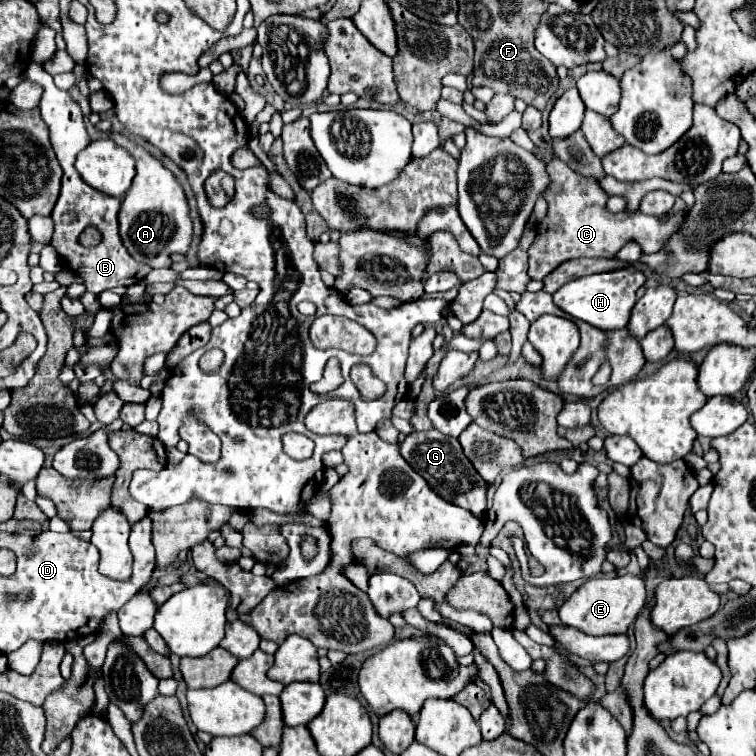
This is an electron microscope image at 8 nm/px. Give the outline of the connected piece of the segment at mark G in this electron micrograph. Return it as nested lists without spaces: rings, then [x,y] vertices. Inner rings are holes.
[[[437,430],[411,432],[399,444],[399,450],[401,450],[401,456],[405,456],[405,460],[415,468],[415,472],[419,472],[441,498],[451,500],[453,504],[469,510],[475,516],[481,516],[485,512],[487,484],[485,484],[485,480],[481,480],[481,476],[475,472],[475,468],[463,456],[461,444],[455,438],[441,436],[441,432],[437,432]]]

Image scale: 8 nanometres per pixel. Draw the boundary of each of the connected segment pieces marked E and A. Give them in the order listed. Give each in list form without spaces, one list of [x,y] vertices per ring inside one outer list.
[[[623,574],[615,578],[591,578],[577,588],[559,608],[559,618],[565,626],[577,628],[585,634],[625,634],[645,604],[645,582],[639,576]]]
[[[111,132],[111,138],[123,146],[137,162],[137,174],[131,188],[123,196],[119,210],[119,234],[127,252],[137,260],[145,262],[151,268],[169,268],[171,254],[185,254],[189,250],[193,226],[189,218],[187,198],[175,176],[149,152],[131,142],[127,136]]]

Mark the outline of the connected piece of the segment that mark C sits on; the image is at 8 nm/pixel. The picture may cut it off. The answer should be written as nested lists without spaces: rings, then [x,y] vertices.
[[[557,158],[549,162],[547,172],[551,178],[551,184],[545,192],[549,212],[545,220],[539,224],[537,238],[533,246],[529,248],[529,276],[533,280],[543,280],[565,260],[573,260],[581,256],[613,258],[629,240],[637,240],[645,254],[659,252],[661,248],[665,248],[669,238],[681,230],[681,224],[685,222],[685,216],[689,214],[689,208],[679,210],[667,220],[641,214],[641,212],[613,214],[605,210],[607,194],[595,180],[585,180],[573,174],[573,170]]]

